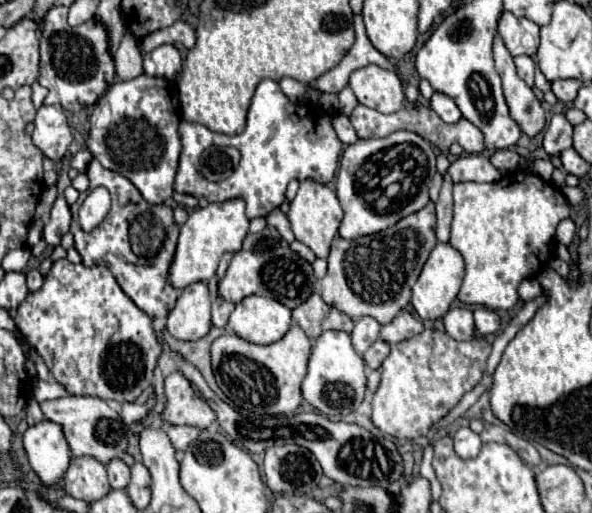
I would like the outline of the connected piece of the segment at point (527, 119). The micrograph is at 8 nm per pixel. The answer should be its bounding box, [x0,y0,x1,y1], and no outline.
[493,34,545,138]

